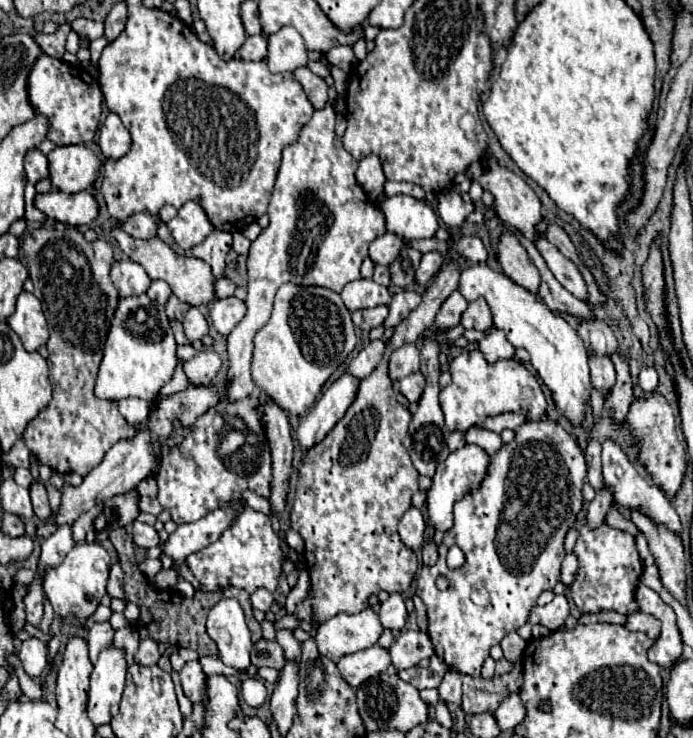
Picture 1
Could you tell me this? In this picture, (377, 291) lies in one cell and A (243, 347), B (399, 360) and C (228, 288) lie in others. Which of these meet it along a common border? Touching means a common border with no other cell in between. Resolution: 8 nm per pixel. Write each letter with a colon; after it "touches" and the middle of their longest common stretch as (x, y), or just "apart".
A: touches (348, 283)
B: apart
C: apart

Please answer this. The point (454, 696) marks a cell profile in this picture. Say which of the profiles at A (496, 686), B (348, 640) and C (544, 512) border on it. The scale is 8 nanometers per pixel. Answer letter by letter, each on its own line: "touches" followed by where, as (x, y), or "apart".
A: touches (461, 689)
B: apart
C: touches (455, 670)

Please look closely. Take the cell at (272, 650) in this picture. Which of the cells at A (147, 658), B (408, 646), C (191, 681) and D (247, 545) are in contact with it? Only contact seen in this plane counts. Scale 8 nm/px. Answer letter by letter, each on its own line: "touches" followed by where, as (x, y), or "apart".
A: apart
B: apart
C: apart
D: apart

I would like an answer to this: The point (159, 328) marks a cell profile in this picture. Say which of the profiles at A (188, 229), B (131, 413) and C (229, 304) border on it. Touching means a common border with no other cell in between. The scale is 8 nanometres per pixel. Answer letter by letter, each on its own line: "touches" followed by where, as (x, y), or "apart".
A: apart
B: touches (135, 396)
C: apart

